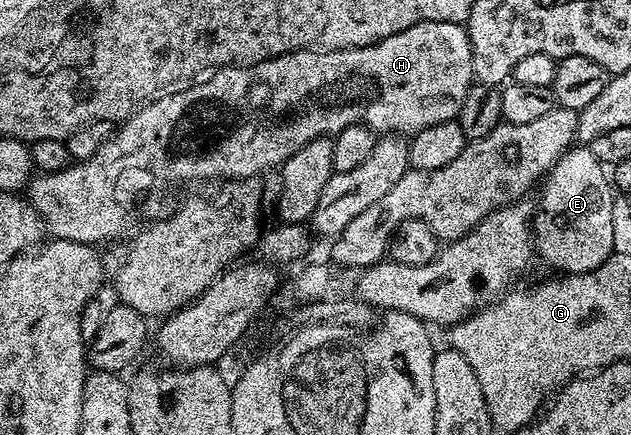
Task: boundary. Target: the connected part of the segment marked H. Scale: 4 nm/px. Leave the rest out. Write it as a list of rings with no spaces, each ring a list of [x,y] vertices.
[[[424,20],[415,26],[407,26],[399,34],[391,34],[383,38],[378,44],[363,46],[362,48],[339,48],[336,50],[298,50],[284,52],[281,56],[273,56],[258,64],[243,64],[228,68],[216,69],[206,75],[200,82],[190,83],[180,90],[169,90],[164,94],[144,103],[128,120],[124,121],[113,132],[112,136],[97,145],[97,149],[85,160],[78,160],[68,168],[61,168],[58,172],[42,172],[34,175],[27,185],[27,199],[29,205],[41,217],[44,231],[54,240],[70,240],[80,244],[100,245],[100,240],[113,240],[121,236],[129,228],[133,215],[137,212],[137,199],[141,192],[153,192],[164,184],[201,184],[204,180],[216,182],[232,182],[260,177],[260,172],[268,168],[276,169],[295,154],[307,142],[320,136],[330,138],[342,132],[348,124],[364,124],[374,134],[412,134],[423,130],[427,126],[435,126],[439,122],[456,120],[461,115],[463,98],[467,98],[467,90],[474,84],[471,70],[471,42],[465,24],[456,24],[450,20]]]

